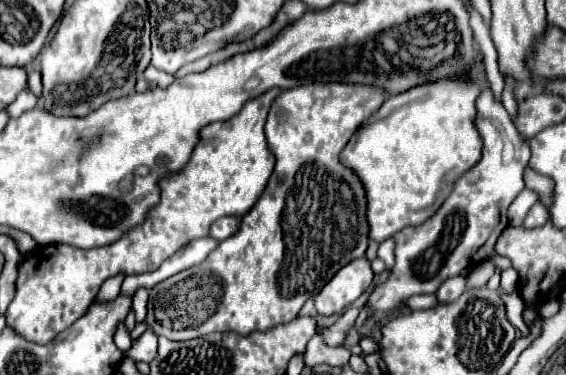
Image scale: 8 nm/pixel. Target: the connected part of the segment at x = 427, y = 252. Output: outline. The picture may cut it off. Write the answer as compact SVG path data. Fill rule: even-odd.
M489 87L477 97L475 127L483 141L481 159L471 171L463 173L439 211L417 227L407 227L393 235L395 265L385 283L377 285L365 307L371 311L389 311L419 293L435 293L443 281L459 275L471 263L489 259L493 245L507 225L507 207L523 191L523 171L529 163L529 143L515 129L505 107L495 99Z

